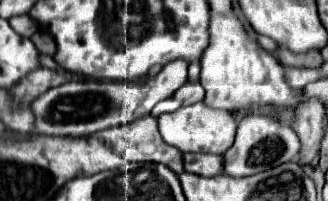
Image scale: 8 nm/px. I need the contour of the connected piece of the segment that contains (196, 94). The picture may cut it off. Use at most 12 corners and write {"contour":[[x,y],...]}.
{"contour":[[184,83],[160,101],[152,115],[176,111],[204,99],[200,83]]}

